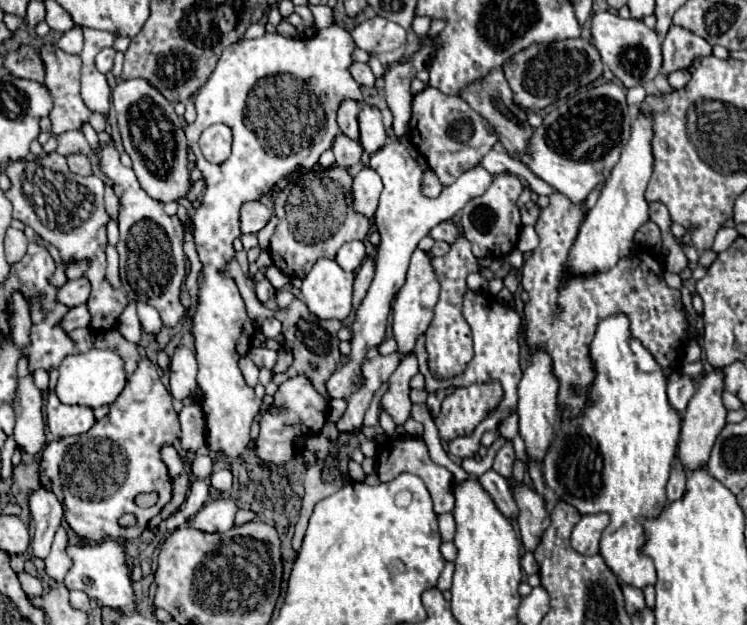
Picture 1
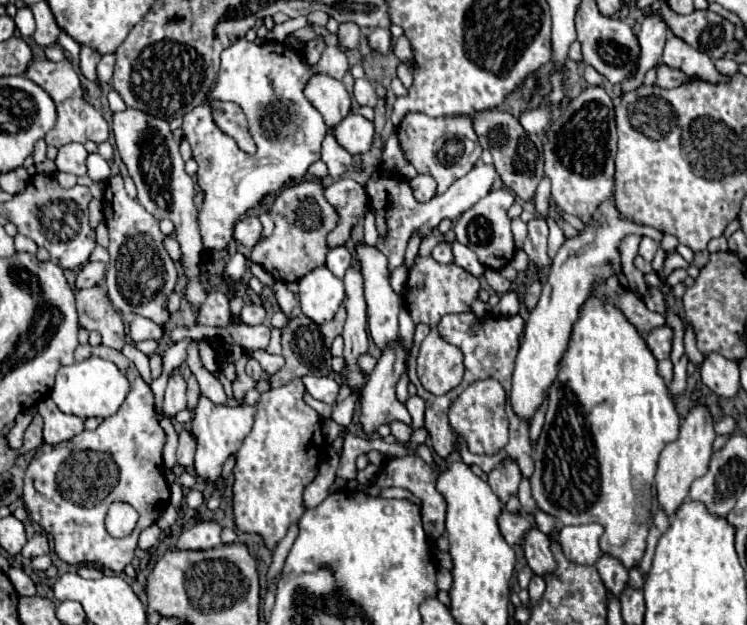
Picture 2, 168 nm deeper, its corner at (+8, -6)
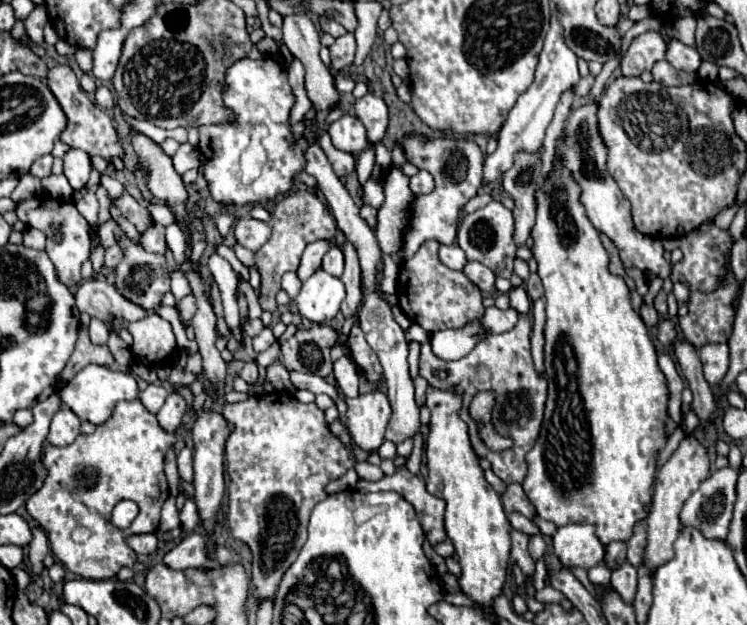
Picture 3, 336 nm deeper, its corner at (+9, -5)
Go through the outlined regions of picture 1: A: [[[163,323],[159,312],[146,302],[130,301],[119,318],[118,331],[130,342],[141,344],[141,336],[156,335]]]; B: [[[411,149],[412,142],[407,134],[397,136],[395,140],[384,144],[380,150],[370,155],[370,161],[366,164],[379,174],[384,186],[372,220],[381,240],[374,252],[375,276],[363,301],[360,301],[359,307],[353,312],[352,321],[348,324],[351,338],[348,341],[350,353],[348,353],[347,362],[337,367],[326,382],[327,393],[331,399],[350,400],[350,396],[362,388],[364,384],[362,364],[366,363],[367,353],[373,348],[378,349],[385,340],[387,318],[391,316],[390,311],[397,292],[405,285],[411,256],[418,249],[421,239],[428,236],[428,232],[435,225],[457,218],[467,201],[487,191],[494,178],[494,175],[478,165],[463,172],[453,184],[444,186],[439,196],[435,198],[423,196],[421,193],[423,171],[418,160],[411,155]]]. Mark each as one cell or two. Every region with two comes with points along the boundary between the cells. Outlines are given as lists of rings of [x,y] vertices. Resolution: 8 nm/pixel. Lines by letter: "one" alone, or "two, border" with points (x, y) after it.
A: two, border (136, 303), (137, 319), (143, 334)
B: one

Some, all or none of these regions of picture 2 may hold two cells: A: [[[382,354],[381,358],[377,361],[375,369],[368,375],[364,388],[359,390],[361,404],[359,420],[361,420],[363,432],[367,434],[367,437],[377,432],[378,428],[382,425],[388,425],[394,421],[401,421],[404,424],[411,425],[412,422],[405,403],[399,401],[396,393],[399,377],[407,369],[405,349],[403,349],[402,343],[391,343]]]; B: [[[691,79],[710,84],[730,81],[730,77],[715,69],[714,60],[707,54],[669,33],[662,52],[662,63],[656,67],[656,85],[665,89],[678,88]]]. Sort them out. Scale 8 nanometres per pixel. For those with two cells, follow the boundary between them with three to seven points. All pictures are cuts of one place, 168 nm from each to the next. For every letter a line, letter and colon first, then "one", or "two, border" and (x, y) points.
A: one
B: two, border (662, 63), (681, 69), (692, 78)

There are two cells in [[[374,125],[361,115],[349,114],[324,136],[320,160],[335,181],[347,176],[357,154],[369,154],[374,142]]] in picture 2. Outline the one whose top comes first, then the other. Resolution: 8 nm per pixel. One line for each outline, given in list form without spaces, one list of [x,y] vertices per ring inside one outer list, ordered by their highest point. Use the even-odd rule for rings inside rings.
[[[349,114],[331,129],[335,140],[353,157],[369,154],[374,142],[374,125],[361,115]]]
[[[331,130],[324,136],[320,160],[327,165],[329,175],[335,181],[347,176],[348,170],[354,166],[351,165],[351,160],[354,160],[353,155],[341,147]]]

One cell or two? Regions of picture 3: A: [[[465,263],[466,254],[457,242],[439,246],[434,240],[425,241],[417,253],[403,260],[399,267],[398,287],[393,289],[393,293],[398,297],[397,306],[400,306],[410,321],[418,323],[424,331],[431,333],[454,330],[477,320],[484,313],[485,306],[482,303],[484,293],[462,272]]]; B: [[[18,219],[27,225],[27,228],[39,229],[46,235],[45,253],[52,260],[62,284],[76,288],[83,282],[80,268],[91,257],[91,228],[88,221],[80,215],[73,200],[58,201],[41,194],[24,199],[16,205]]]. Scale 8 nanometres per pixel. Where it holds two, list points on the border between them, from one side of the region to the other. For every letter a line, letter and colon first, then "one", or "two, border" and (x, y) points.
A: two, border (439, 246), (437, 251), (439, 259), (446, 266), (460, 270)
B: one

